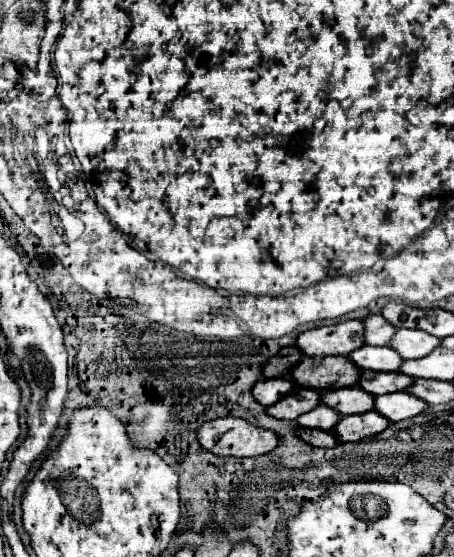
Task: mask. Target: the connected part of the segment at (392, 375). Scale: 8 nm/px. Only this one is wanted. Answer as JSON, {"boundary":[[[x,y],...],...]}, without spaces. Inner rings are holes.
{"boundary":[[[363,370],[361,372],[361,382],[359,386],[367,390],[369,394],[381,396],[381,394],[391,394],[399,390],[407,390],[413,386],[415,378],[403,374],[403,372],[375,372],[375,370]]]}

